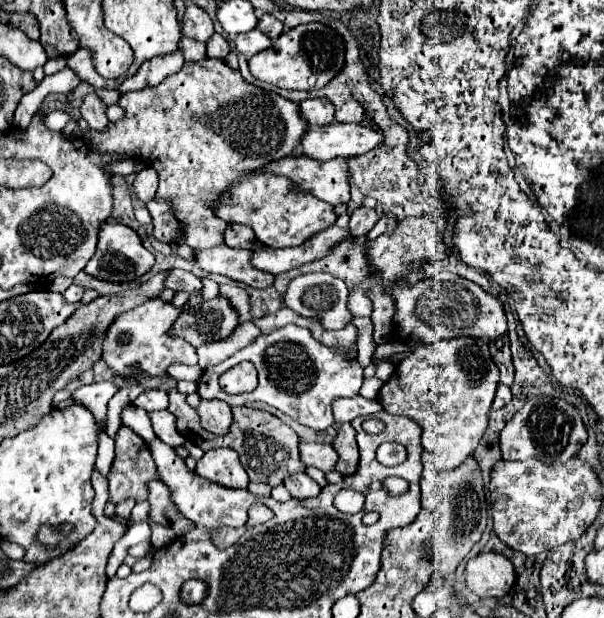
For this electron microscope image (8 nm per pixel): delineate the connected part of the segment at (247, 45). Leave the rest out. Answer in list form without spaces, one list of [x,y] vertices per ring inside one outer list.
[[[251,30],[251,32],[245,32],[245,34],[239,34],[239,36],[235,36],[235,48],[241,52],[241,54],[245,54],[247,58],[251,58],[251,56],[255,56],[257,52],[263,52],[263,50],[267,50],[267,48],[271,48],[273,46],[273,40],[271,38],[267,38],[261,30]]]

